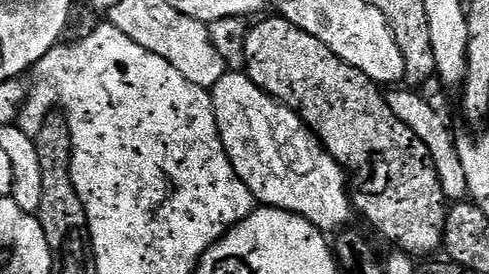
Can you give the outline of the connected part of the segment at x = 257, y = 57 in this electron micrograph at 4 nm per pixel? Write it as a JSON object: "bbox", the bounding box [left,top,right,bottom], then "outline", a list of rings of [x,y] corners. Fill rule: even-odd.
{"bbox":[244,18,447,257],"outline":[[[262,18],[257,21],[262,23],[246,30],[244,74],[300,115],[344,169],[354,212],[393,243],[389,245],[412,257],[440,252],[445,242],[447,200],[427,145],[391,113],[389,100],[378,84],[342,63],[319,37],[303,33],[286,19],[272,18]]]}

